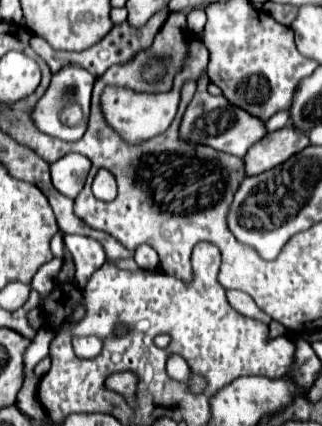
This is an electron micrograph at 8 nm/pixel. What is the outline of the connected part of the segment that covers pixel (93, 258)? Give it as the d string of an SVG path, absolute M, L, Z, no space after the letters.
M65 235L63 241L65 249L71 253L75 261L74 283L77 283L79 289L85 289L89 277L105 263L103 247L95 239L83 235Z

